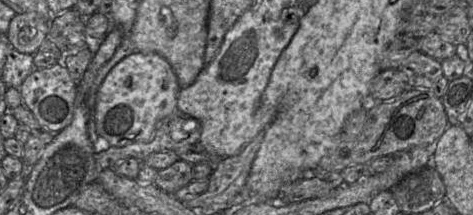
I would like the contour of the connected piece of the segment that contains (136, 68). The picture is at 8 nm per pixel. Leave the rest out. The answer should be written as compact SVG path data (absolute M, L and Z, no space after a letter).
M135 51L107 74L96 96L96 130L111 146L150 141L159 122L177 108L178 79L169 62L157 53Z

